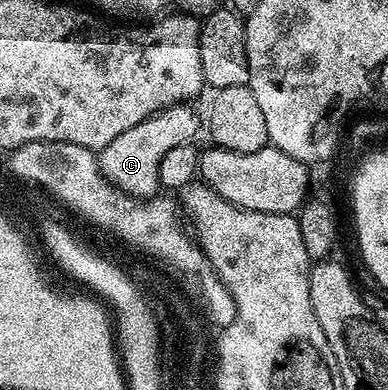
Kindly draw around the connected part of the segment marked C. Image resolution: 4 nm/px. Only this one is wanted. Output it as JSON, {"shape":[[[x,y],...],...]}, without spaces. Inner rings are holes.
{"shape":[[[178,103],[175,107],[166,107],[163,111],[151,115],[141,125],[133,125],[133,129],[125,129],[109,145],[98,152],[99,172],[124,195],[151,197],[160,190],[159,162],[169,149],[176,145],[192,142],[195,134],[201,131],[201,115],[194,111],[194,106]]]}

